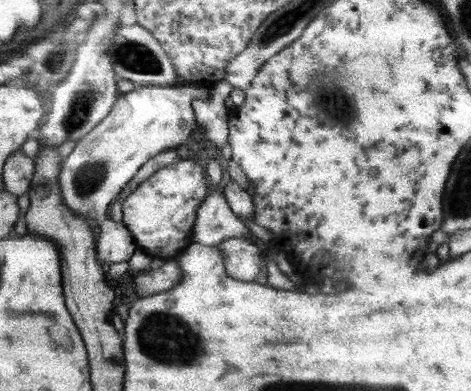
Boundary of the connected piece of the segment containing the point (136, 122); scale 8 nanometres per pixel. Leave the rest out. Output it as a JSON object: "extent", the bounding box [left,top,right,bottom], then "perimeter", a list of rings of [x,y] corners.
{"extent":[58,84,196,220],"perimeter":[[[134,84],[133,91],[118,94],[111,111],[91,132],[78,139],[74,150],[63,158],[60,165],[58,182],[63,203],[83,219],[98,220],[109,217],[109,209],[139,168],[163,149],[185,145],[190,141],[196,127],[192,101],[195,92],[192,85],[160,86]]]}

